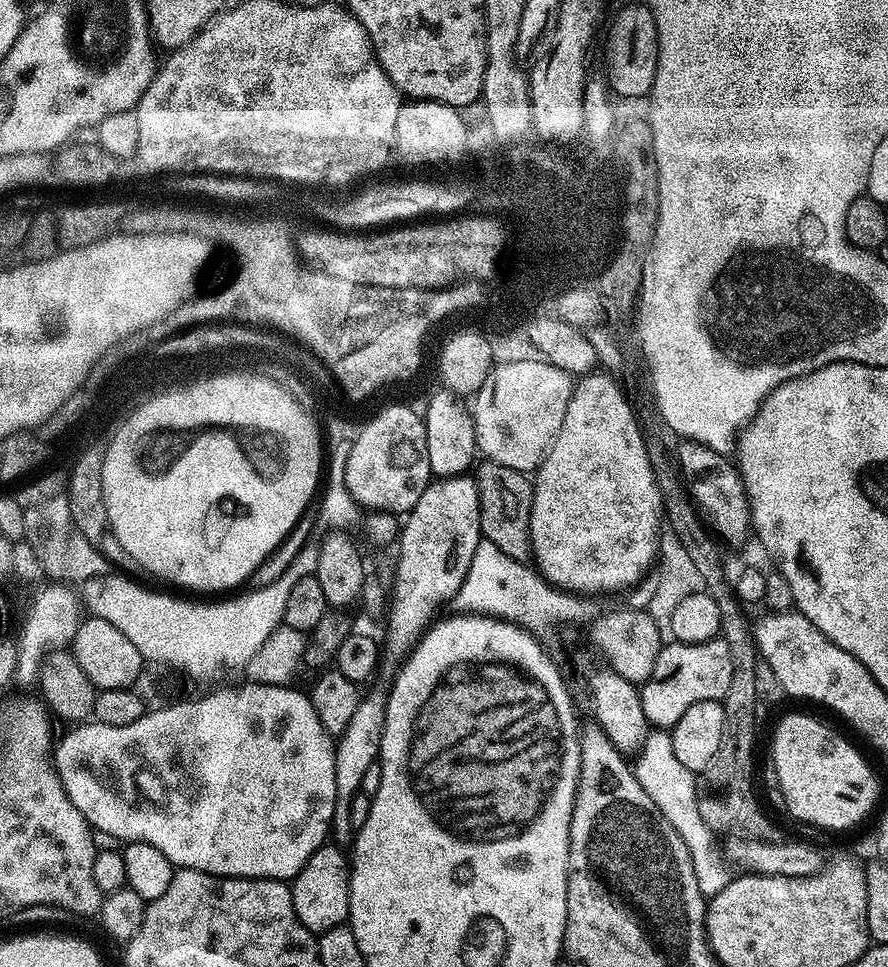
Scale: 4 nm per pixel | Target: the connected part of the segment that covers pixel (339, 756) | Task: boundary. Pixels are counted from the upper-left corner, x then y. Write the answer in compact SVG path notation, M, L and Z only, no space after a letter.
M365 695L361 699L358 710L354 710L354 718L350 718L350 726L346 726L344 733L335 741L334 786L336 787L336 809L332 815L331 831L334 833L335 843L340 846L347 845L354 836L350 826L350 802L360 791L362 774L366 774L366 770L370 770L370 766L377 763L380 758L385 703L386 700L383 695Z

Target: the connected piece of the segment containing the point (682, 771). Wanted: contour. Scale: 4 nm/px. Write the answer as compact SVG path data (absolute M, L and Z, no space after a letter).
M664 730L647 733L637 751L637 756L636 764L634 760L633 772L643 790L649 794L650 800L658 807L670 826L674 827L689 850L698 888L706 898L717 896L732 881L734 871L732 872L727 858L722 854L717 835L706 826L700 815L695 773L687 770L686 766L675 757L671 735Z

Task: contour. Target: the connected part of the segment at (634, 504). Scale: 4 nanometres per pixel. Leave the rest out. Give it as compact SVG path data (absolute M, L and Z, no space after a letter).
M593 370L581 375L575 381L570 406L566 406L566 418L562 418L562 430L558 430L556 441L548 449L539 468L534 473L533 508L529 518L530 536L532 538L533 559L540 576L549 584L568 592L581 594L597 594L596 592L616 592L619 588L628 590L639 583L641 577L657 563L660 532L662 524L662 509L658 486L655 485L654 474L651 473L650 458L647 457L646 446L643 442L642 424L632 413L628 405L629 397L616 376L604 370Z

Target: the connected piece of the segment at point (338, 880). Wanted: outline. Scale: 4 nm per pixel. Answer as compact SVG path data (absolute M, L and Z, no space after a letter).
M325 842L321 848L316 848L314 854L310 854L306 866L302 866L302 870L290 882L294 910L302 926L306 926L306 930L313 934L319 934L345 923L350 906L351 881L350 860L343 847Z

